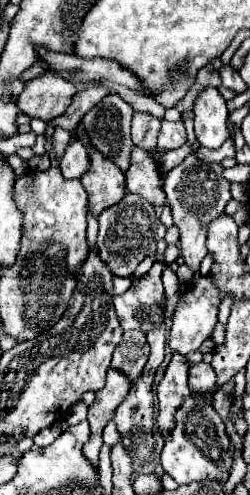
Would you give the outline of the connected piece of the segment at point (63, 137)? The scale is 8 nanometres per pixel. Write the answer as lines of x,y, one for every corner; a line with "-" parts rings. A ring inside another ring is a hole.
57,127
57,129
55,129
53,139
55,139
53,143
55,143
57,159
61,159
61,155
63,155
63,151
65,151
65,147
67,147
67,143
69,143
69,139
71,139
71,133
69,133
69,131
63,131
61,127

